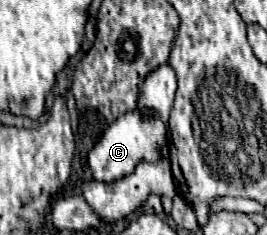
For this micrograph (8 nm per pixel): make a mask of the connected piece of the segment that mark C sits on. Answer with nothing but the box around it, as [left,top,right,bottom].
[88,111,168,181]

